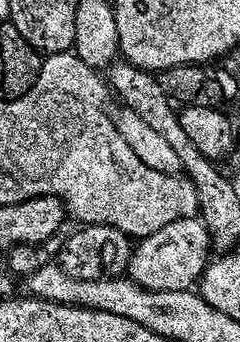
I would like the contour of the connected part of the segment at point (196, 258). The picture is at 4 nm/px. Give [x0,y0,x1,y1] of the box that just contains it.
[127,218,212,292]

